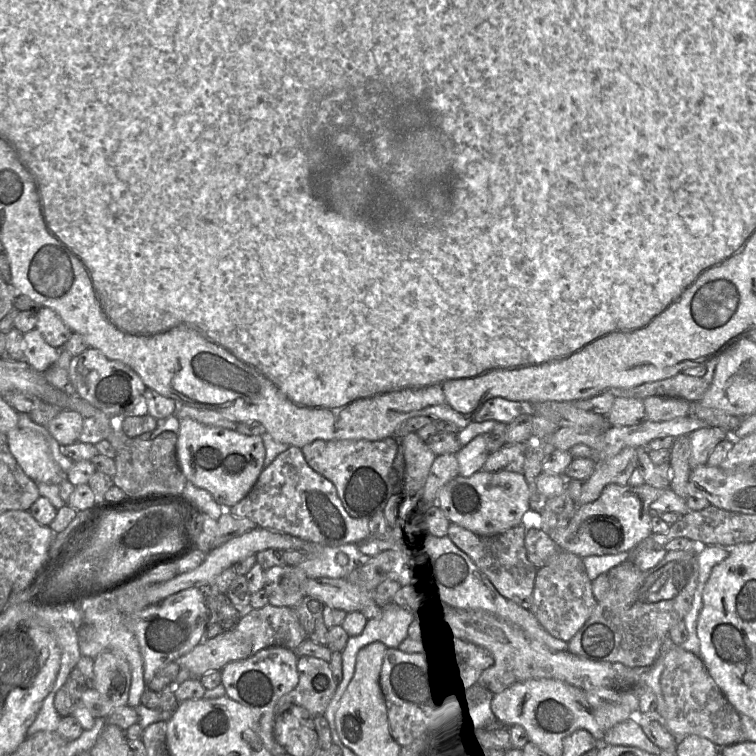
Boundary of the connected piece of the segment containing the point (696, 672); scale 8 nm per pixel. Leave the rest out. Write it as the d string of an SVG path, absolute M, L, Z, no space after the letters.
M673 646L665 654L660 685L665 700L662 725L677 742L689 735L706 738L717 747L744 741L740 714L715 683L700 657Z

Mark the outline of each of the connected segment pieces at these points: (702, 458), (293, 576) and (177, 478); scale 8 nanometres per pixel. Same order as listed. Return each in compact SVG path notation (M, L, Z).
M705 427L689 434L691 455L690 468L706 465L707 460L715 446L728 438L732 431L726 431L719 427Z
M274 566L264 571L264 587L269 604L294 608L306 597L308 577L297 566Z
M165 431L153 440L127 439L114 458L116 473L113 483L132 501L167 498L181 501L187 482L177 459L178 435Z

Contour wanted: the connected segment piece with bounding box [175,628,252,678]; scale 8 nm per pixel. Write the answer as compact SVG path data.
M234 628L212 639L203 640L175 662L180 668L187 669L191 677L200 678L211 671L221 671L228 663L247 659L251 655L249 639Z

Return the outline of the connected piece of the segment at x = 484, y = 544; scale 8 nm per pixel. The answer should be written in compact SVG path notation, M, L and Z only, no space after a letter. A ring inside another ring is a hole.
M454 523L448 529L448 537L472 559L499 594L530 611L538 569L527 557L525 533L522 524L495 536L481 536Z

